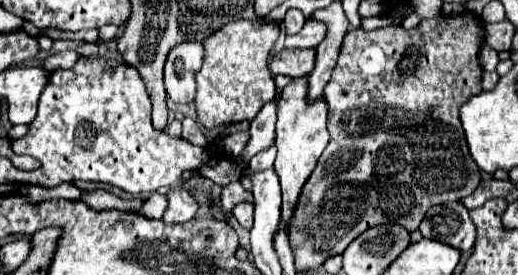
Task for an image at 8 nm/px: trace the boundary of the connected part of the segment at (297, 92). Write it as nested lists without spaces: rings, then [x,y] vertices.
[[[307,76],[293,78],[279,96],[279,112],[277,112],[277,158],[275,158],[275,172],[281,180],[283,190],[283,214],[281,214],[281,228],[287,228],[287,220],[293,214],[293,206],[297,202],[297,196],[307,182],[307,176],[313,172],[319,156],[329,144],[329,132],[327,132],[327,102],[321,96],[319,100],[307,98]]]

